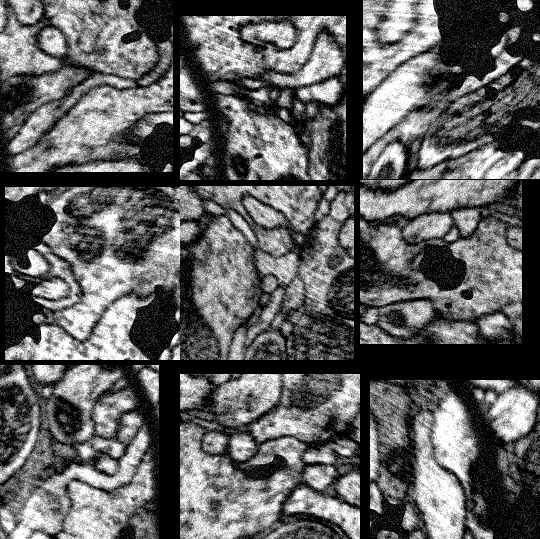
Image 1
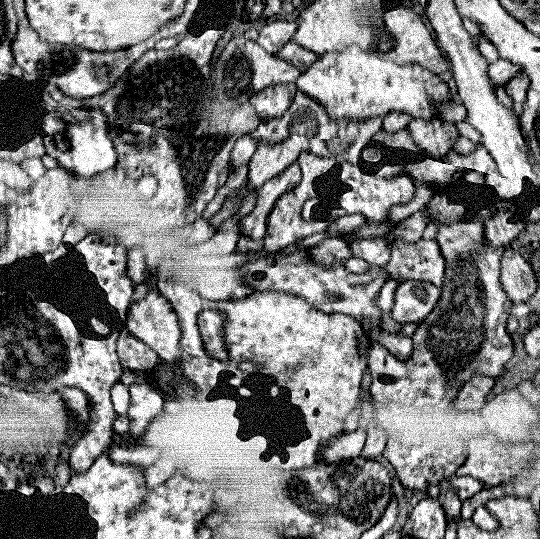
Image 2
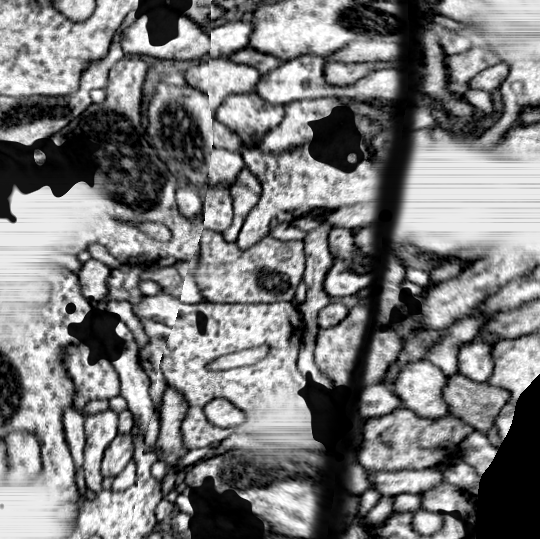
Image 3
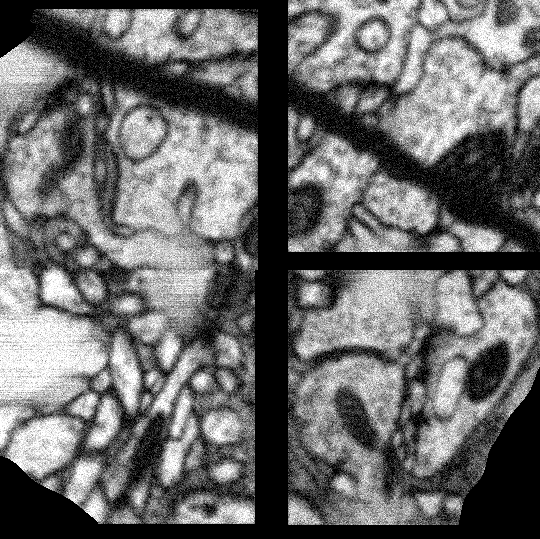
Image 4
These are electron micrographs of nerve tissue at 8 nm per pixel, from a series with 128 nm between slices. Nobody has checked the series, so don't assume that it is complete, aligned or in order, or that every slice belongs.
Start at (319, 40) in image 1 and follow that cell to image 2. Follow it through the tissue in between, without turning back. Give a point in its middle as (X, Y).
(153, 321)

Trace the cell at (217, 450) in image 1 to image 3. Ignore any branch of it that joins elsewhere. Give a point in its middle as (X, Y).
(378, 350)

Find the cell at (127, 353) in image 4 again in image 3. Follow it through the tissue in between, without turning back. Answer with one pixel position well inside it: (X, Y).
(517, 255)

